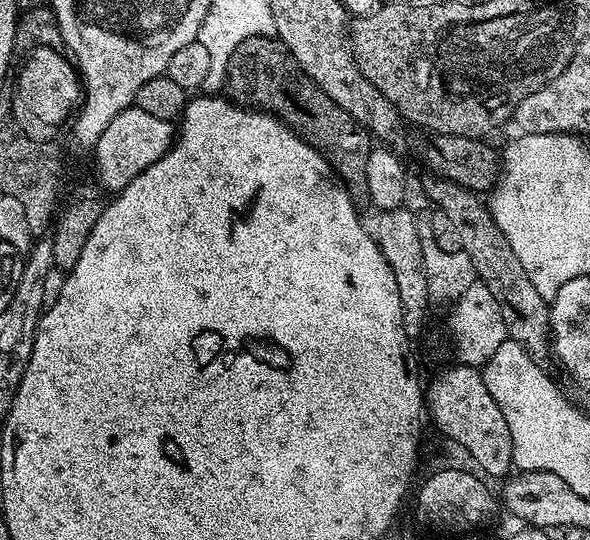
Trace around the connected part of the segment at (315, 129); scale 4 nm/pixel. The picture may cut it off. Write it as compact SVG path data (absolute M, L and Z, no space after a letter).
M250 36L250 40L242 40L242 44L234 48L224 70L223 89L237 106L276 115L330 163L355 206L364 208L369 205L366 162L374 149L373 139L363 126L356 123L354 116L350 116L350 112L338 108L338 104L334 104L334 100L330 100L330 96L326 96L326 92L302 72L279 38Z

